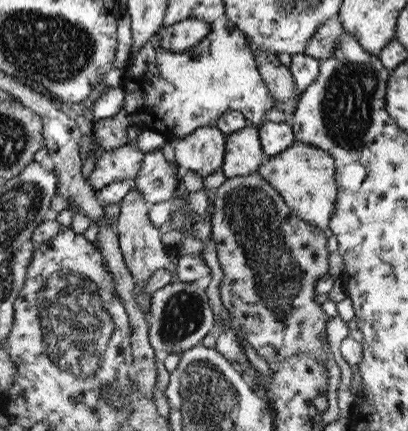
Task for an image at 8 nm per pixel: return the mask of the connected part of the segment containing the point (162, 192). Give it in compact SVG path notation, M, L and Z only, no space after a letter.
M157 149L144 154L140 174L134 179L135 189L144 195L150 205L168 201L176 195L179 167L171 162L166 150Z

